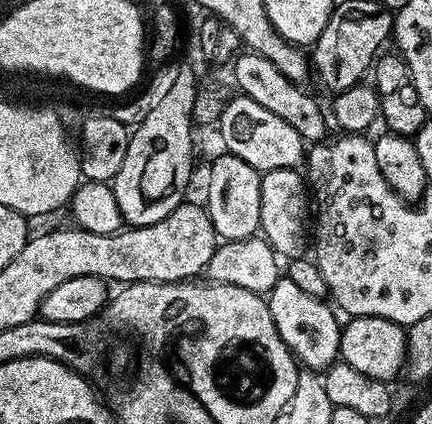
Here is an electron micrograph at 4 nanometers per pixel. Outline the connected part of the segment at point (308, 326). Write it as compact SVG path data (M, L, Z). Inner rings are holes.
M282 276L270 289L268 301L272 312L272 324L276 324L276 332L280 332L280 340L284 340L284 344L305 369L325 372L339 361L338 349L343 323L338 322L339 315L326 298L311 296L310 293L304 292L295 281Z

